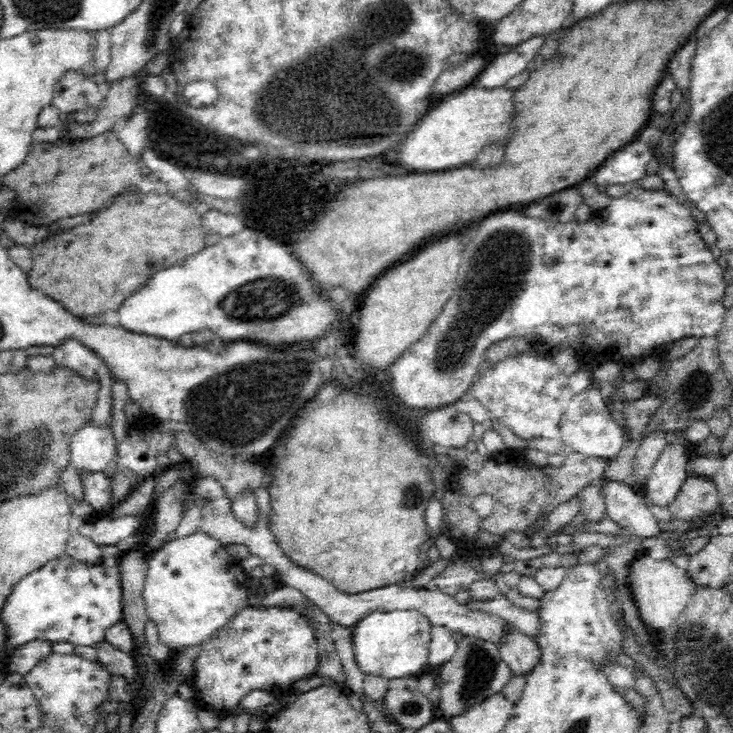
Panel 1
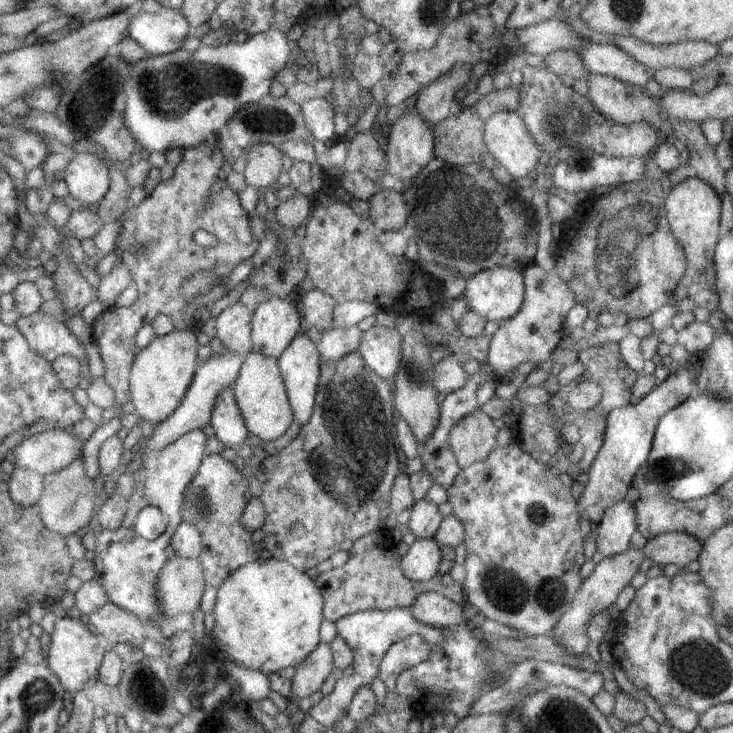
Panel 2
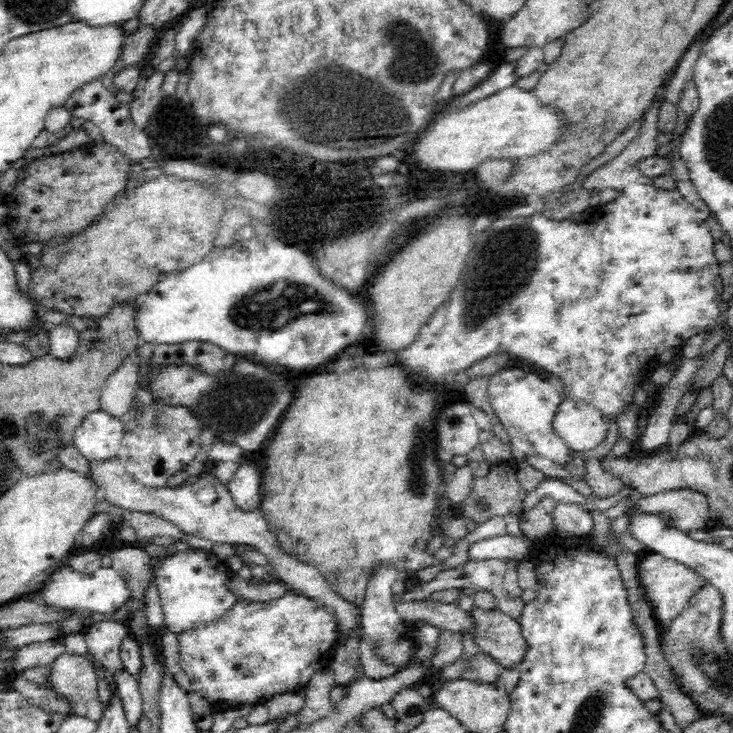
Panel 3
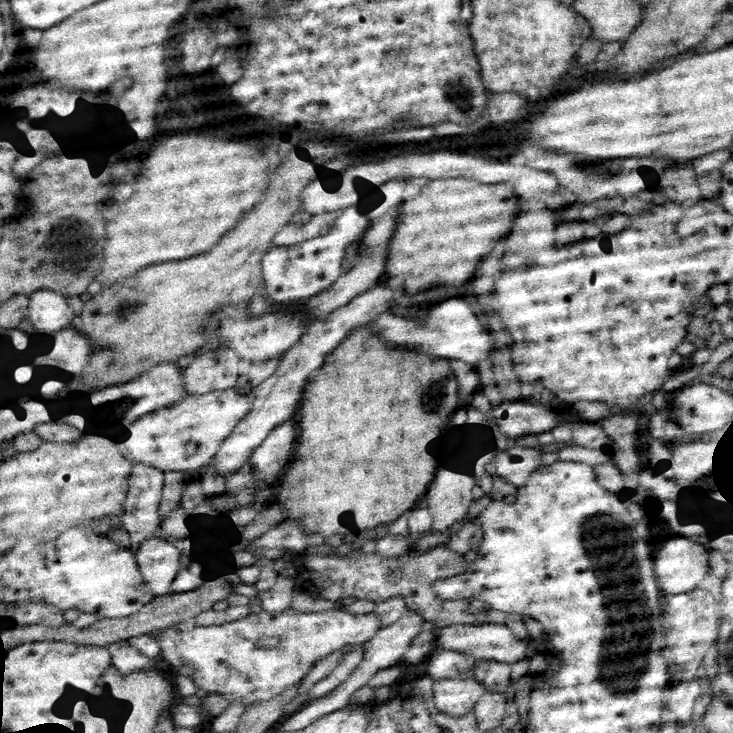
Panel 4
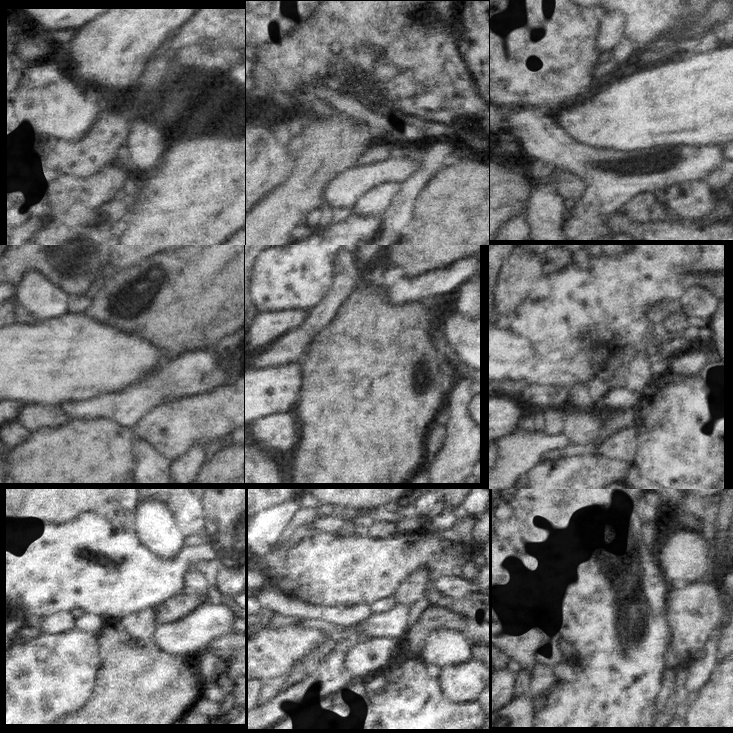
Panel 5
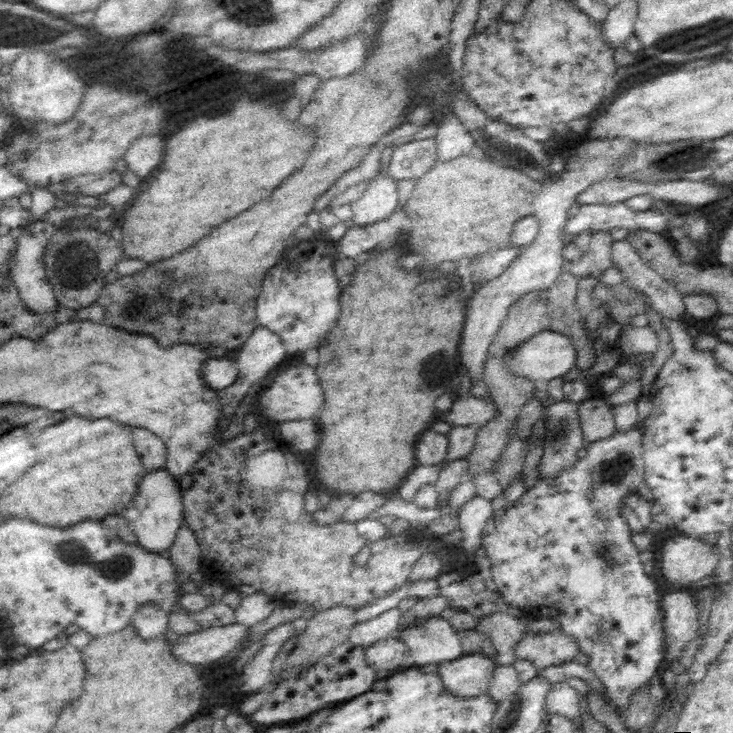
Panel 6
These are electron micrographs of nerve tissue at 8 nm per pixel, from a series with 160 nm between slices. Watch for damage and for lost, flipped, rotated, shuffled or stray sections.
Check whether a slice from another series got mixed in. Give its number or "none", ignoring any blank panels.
2

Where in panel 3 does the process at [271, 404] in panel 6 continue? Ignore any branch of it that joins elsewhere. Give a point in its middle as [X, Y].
[100, 437]

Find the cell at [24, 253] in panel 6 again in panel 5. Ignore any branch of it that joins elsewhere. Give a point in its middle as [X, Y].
[39, 296]

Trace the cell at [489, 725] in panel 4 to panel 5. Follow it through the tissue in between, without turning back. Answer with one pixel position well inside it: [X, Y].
[500, 692]

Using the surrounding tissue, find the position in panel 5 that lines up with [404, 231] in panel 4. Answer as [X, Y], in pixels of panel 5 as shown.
[405, 231]

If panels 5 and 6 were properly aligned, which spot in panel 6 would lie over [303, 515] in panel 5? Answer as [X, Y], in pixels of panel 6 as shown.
[300, 519]

